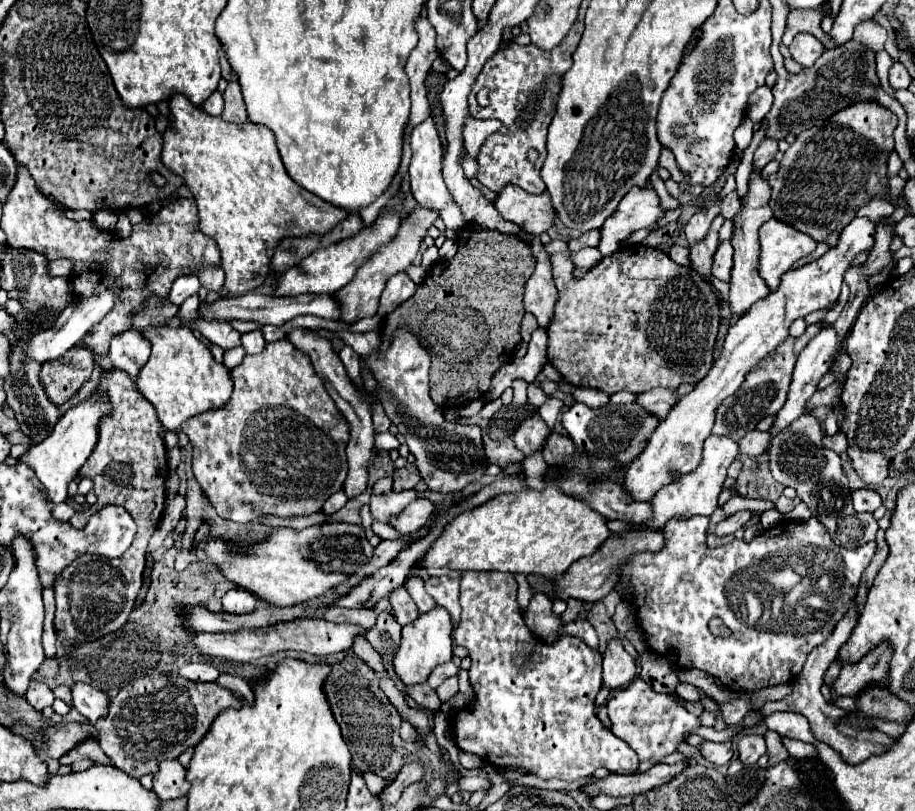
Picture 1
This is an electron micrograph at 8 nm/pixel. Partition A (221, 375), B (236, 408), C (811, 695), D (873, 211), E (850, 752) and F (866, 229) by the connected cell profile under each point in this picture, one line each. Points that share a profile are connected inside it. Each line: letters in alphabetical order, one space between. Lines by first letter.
A
B
C E
D
F

